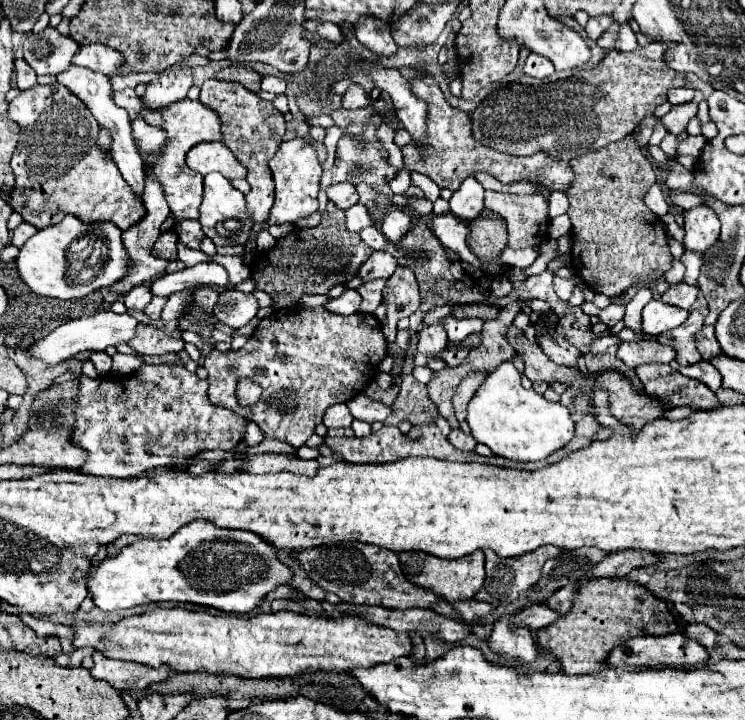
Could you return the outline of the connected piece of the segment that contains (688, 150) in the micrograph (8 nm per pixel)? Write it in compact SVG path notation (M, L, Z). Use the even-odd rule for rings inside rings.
M700 134L700 136L686 136L680 144L678 144L678 154L680 156L692 156L692 158L698 158L702 148L706 144L706 138Z

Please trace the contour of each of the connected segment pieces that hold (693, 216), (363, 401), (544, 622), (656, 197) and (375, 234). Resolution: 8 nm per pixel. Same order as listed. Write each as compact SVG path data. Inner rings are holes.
M696 206L684 212L684 248L688 252L704 252L720 234L718 216L708 206Z
M364 394L354 396L352 400L348 400L346 406L348 406L352 418L362 420L362 422L368 422L368 424L372 424L372 422L376 422L376 420L384 422L384 418L392 412L390 406L384 406L384 404L380 404L380 402L374 402L374 400L370 400L368 396L364 396Z
M538 604L532 608L526 608L522 612L518 612L512 618L512 626L522 626L522 628L530 628L532 632L556 622L560 618L560 614L556 614L554 610L550 610L546 604Z
M658 183L651 186L644 197L644 202L659 218L666 215L669 211L669 204L665 199L662 187Z
M368 226L368 228L364 228L364 230L360 232L360 236L362 236L362 240L364 240L372 250L382 250L384 244L388 242L386 236L384 236L376 226Z

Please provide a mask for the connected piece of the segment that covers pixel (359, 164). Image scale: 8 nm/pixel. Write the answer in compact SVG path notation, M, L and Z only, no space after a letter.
M344 136L344 138L338 140L336 162L334 162L334 166L330 170L334 170L336 182L350 182L354 186L358 186L360 182L388 184L396 176L396 168L384 158L384 154L376 146L364 146L364 144L356 142L356 140L352 140L350 136Z

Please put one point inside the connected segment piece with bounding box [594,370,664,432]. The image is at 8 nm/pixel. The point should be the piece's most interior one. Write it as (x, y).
(634, 409)

